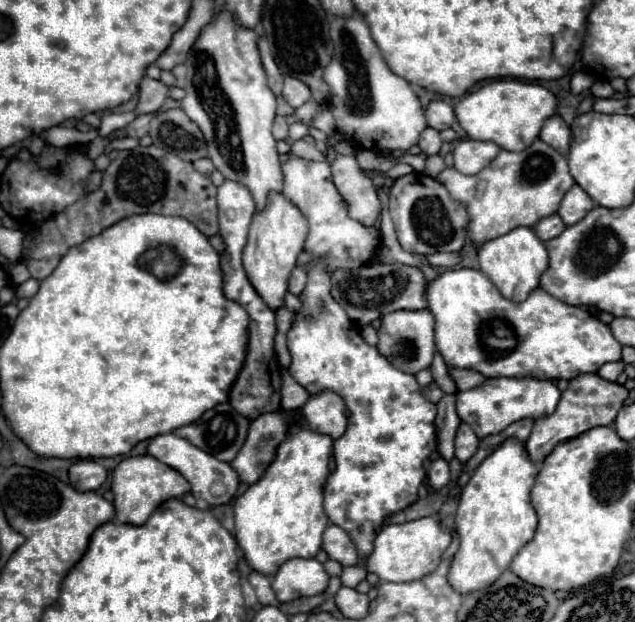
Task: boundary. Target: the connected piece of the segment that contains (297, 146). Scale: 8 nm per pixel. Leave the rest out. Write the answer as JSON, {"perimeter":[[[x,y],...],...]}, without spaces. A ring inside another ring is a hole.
{"perimeter":[[[298,140],[298,142],[294,142],[290,154],[298,154],[298,158],[310,158],[310,160],[316,160],[316,162],[326,160],[324,154],[322,154],[314,144],[310,144],[308,140]]]}

